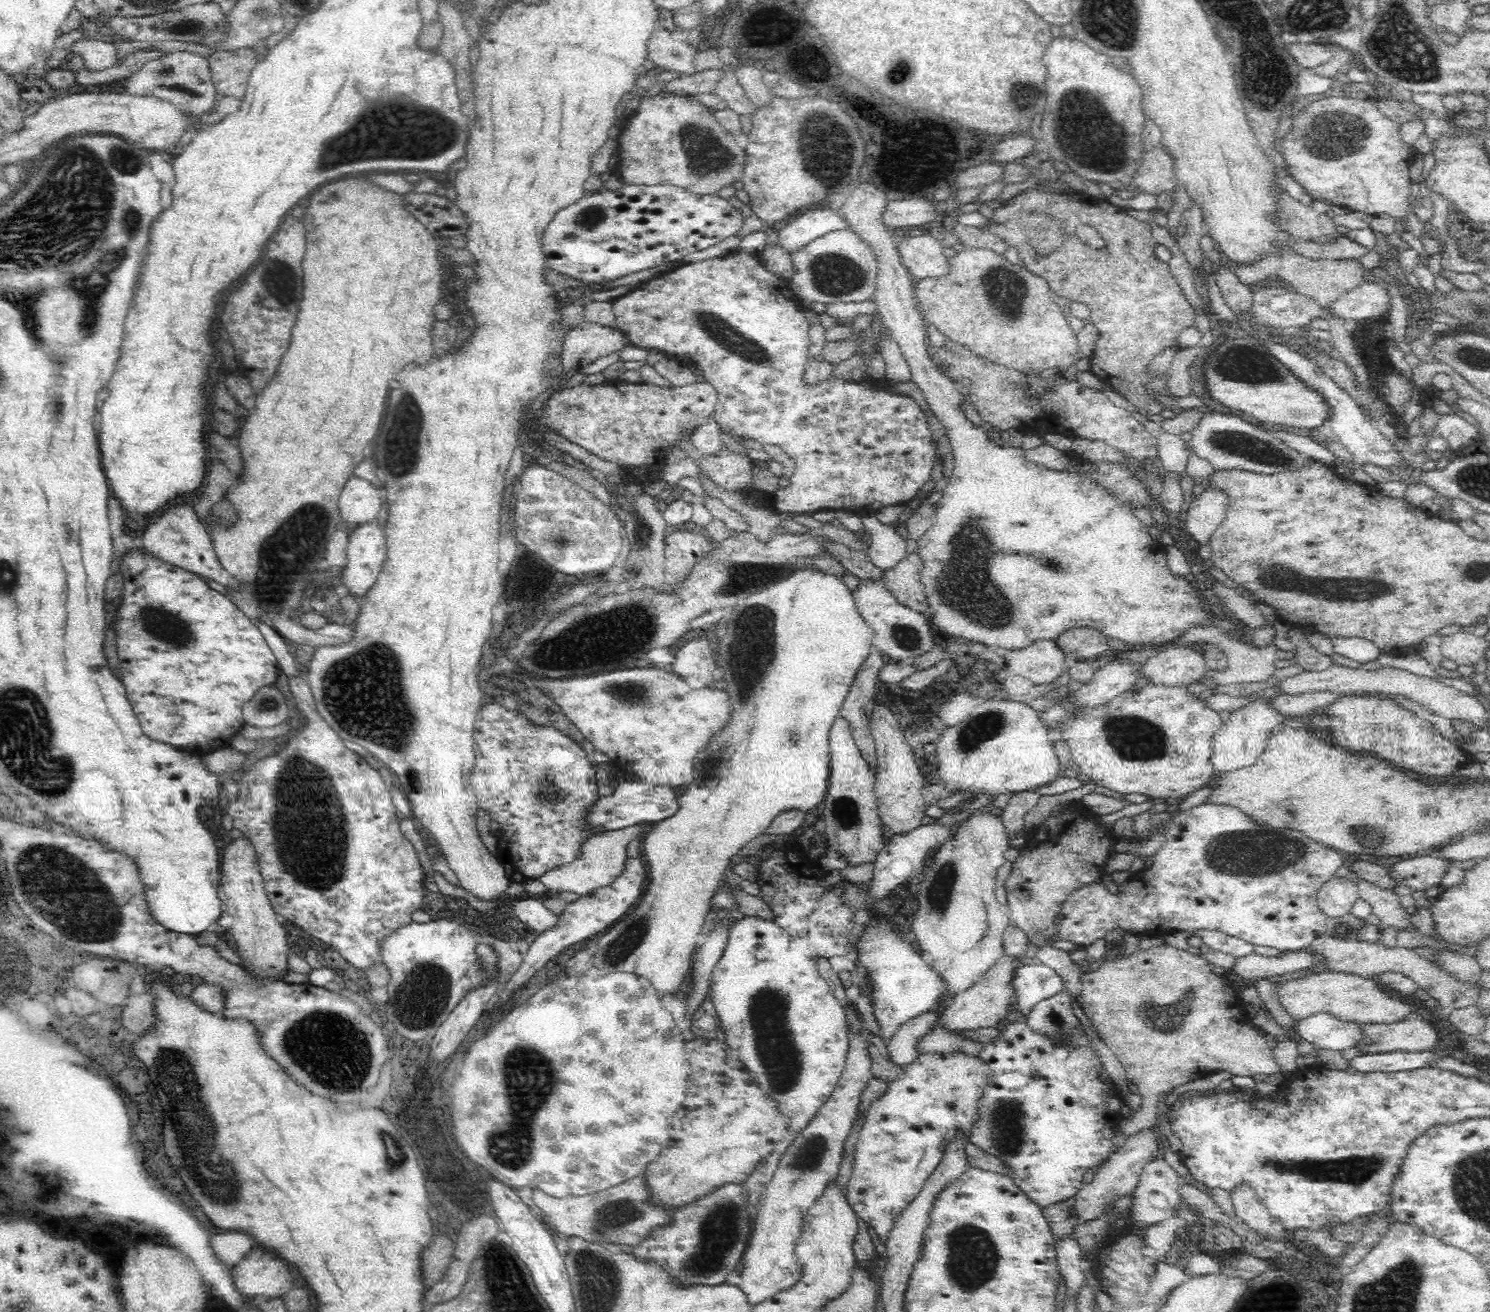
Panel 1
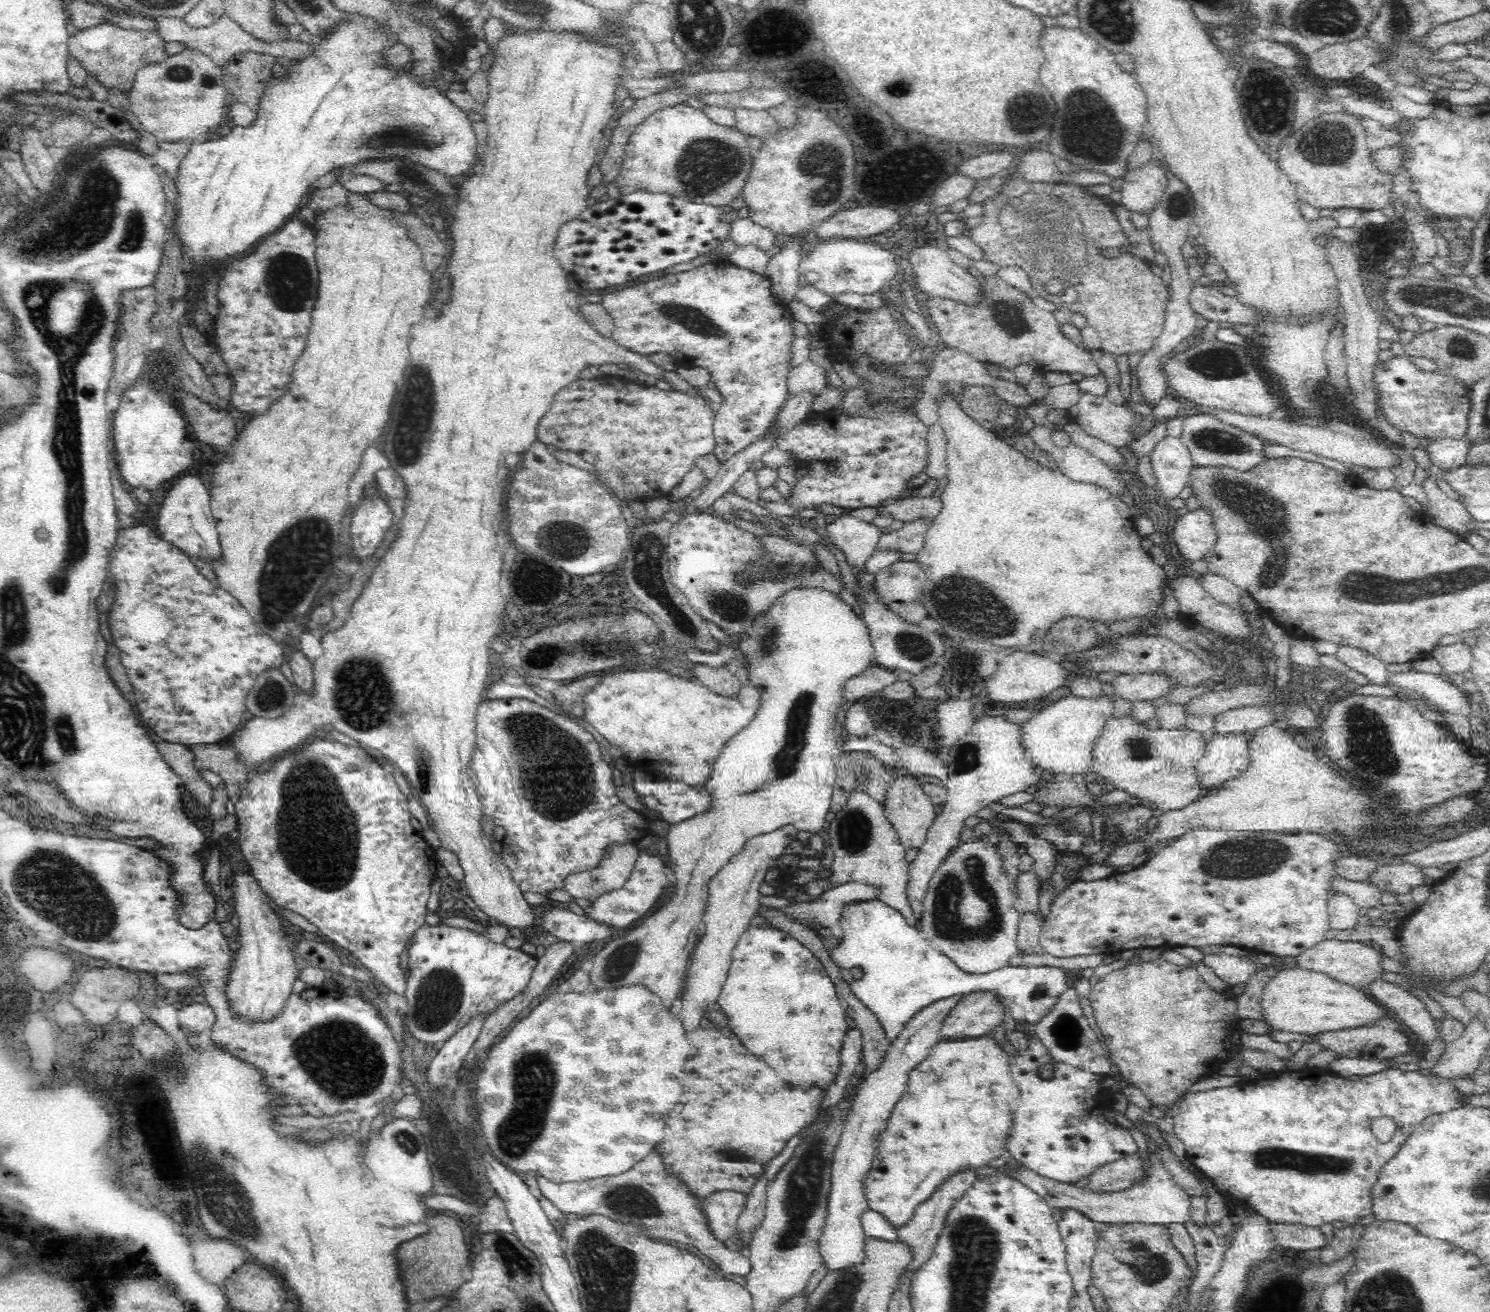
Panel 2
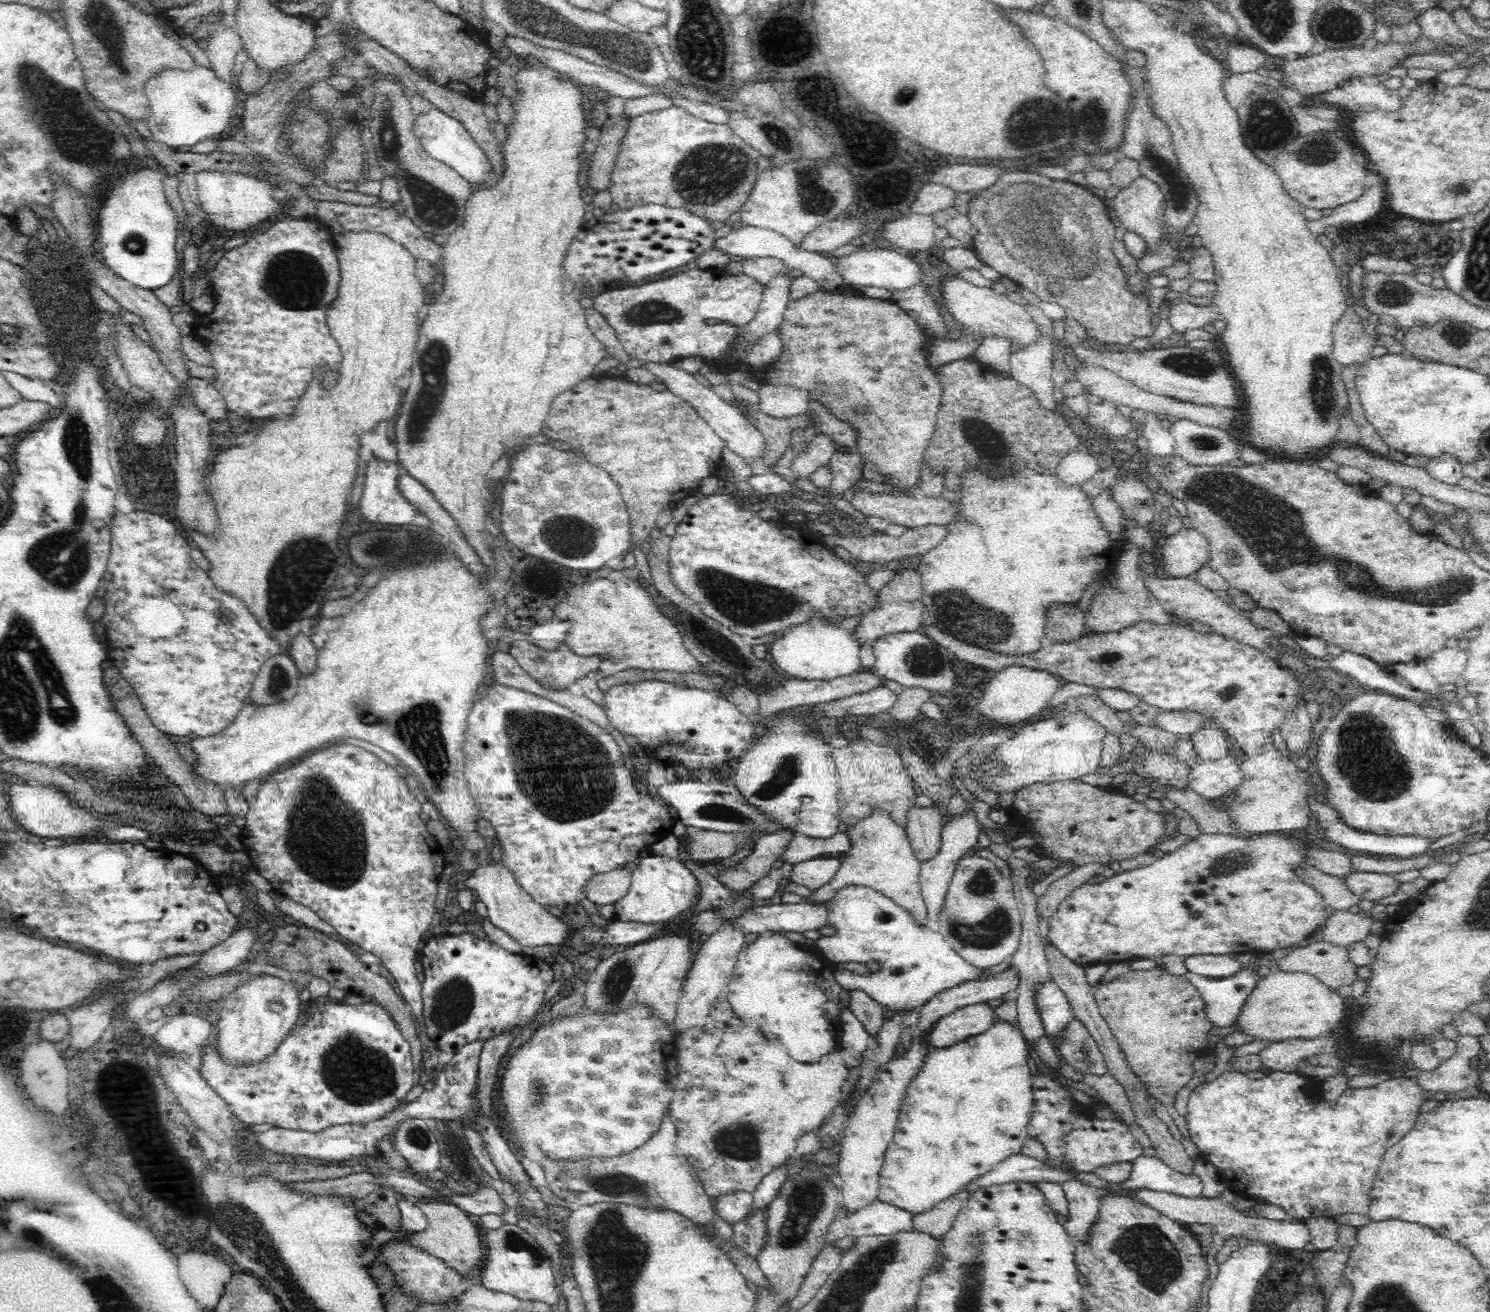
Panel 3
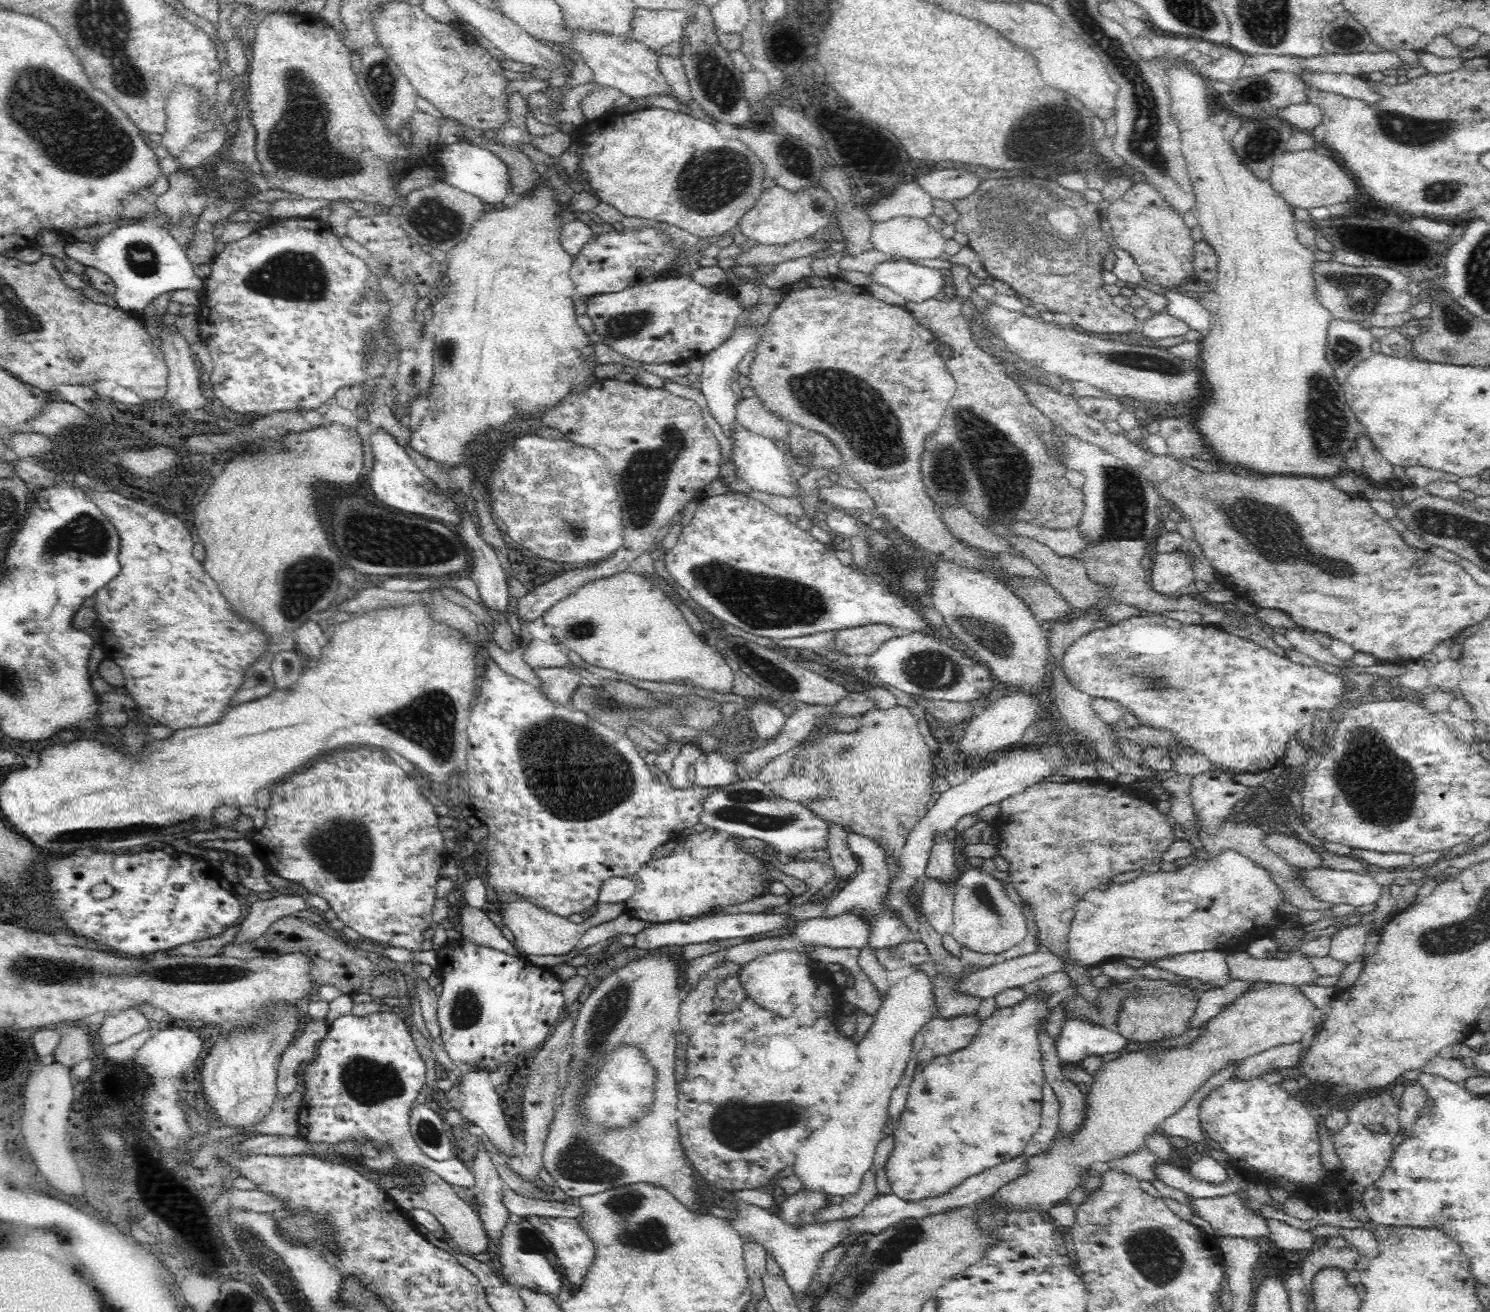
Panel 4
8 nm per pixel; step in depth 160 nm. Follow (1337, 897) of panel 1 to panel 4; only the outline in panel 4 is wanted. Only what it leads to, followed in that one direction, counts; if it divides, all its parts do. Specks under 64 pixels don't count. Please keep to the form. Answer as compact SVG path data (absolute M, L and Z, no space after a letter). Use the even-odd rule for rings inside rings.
M1357 923L1355 926L1343 926L1330 936L1328 956L1339 962L1354 963L1363 955L1364 943L1369 935L1375 932L1375 926Z

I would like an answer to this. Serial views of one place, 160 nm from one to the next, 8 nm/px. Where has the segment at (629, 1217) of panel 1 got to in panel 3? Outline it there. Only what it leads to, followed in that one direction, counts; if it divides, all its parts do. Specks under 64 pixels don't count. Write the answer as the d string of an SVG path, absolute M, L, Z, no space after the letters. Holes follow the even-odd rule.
M664 1118L660 1134L656 1134L654 1140L648 1140L648 1144L644 1144L642 1150L630 1152L624 1158L610 1158L610 1160L592 1158L592 1160L578 1160L578 1162L567 1162L567 1160L552 1162L542 1158L539 1165L556 1198L567 1202L572 1209L571 1212L599 1202L626 1205L639 1210L675 1212L689 1220L697 1228L697 1232L701 1232L699 1234L701 1238L713 1242L745 1280L750 1280L757 1286L767 1285L757 1259L744 1252L733 1240L724 1241L718 1237L716 1223L714 1223L717 1214L711 1206L710 1197L703 1189L690 1163L677 1150L676 1137L676 1128L672 1120Z

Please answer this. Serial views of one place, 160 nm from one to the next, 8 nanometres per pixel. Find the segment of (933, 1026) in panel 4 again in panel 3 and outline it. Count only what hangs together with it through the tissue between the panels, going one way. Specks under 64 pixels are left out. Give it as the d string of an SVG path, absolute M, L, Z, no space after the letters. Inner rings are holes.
M988 1003L957 1008L936 1022L930 1032L933 1050L958 1044L969 1036L986 1032L998 1020L995 1009Z

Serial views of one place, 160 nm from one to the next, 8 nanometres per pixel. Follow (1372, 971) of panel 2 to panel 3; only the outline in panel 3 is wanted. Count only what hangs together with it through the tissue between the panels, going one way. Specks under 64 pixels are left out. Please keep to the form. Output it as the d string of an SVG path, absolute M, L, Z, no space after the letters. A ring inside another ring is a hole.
M1314 942L1306 947L1293 950L1284 954L1278 962L1279 969L1283 972L1304 972L1316 976L1322 983L1332 987L1351 986L1358 981L1358 966L1350 959L1350 953L1344 945L1334 945L1330 942Z

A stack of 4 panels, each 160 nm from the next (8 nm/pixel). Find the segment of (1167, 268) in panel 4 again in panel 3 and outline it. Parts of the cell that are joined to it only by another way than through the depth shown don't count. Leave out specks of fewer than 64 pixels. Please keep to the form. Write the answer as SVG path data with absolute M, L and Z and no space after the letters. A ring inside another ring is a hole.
M1141 174L1120 188L1111 210L1121 218L1122 226L1138 234L1148 248L1159 241L1164 231L1164 208L1165 198L1160 187Z

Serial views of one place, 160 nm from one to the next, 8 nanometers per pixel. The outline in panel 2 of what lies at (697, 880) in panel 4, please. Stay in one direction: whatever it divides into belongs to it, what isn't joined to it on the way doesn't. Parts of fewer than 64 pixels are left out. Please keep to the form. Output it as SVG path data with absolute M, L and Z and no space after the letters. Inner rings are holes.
M640 852L634 863L631 875L622 885L622 888L610 890L600 895L600 898L592 900L590 906L584 910L584 917L596 925L604 925L610 928L624 928L633 924L640 916L650 912L654 904L660 900L660 895L666 888L666 870L664 861L655 855L648 855L648 852Z

